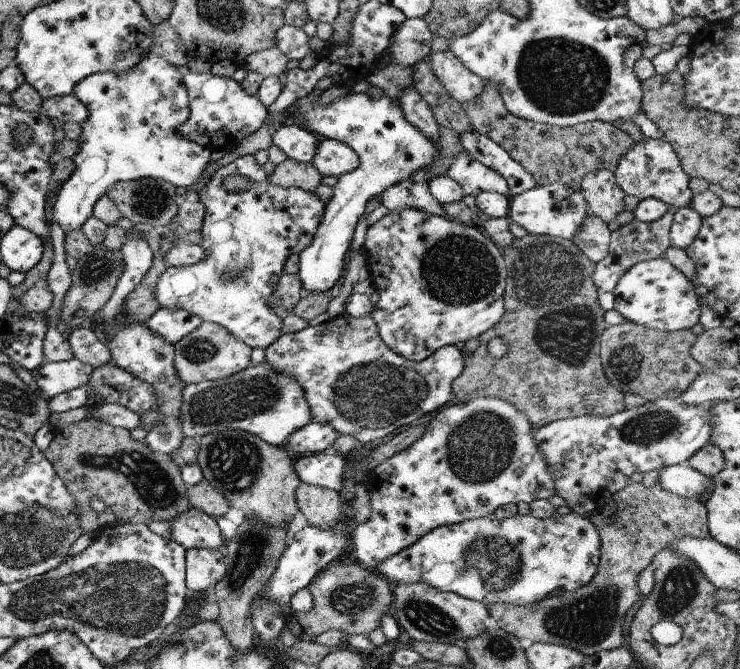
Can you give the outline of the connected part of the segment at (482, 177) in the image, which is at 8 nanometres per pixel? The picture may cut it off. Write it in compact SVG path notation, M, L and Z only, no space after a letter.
M463 149L451 158L451 164L446 172L462 188L463 194L475 197L480 192L497 192L507 196L506 182L491 168L473 160Z

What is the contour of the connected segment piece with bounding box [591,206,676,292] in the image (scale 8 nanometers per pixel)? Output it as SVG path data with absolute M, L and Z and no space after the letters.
M668 206L667 212L653 222L643 223L634 218L631 222L610 232L607 256L594 264L593 274L591 274L592 282L597 291L612 292L617 280L631 266L638 262L662 257L665 248L670 244L668 230L675 211L676 209L673 206Z

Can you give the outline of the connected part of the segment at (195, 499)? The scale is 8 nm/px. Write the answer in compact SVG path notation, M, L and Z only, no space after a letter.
M203 480L195 486L186 486L184 495L190 507L203 511L214 520L223 516L229 508L229 502L225 502L223 496Z

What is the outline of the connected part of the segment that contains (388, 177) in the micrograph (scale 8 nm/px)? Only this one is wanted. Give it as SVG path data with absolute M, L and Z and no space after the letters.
M314 90L307 94L307 96L297 98L295 102L292 102L292 106L295 106L297 114L301 116L300 126L311 134L316 135L318 139L337 140L346 144L357 154L359 166L351 172L336 176L337 182L332 188L332 196L325 204L321 222L317 226L312 241L307 248L304 248L298 254L296 275L299 278L299 282L301 282L303 294L325 292L339 281L341 270L346 266L353 229L355 228L358 217L362 216L363 208L369 198L379 196L383 190L393 186L393 184L397 184L399 180L407 180L413 172L417 172L417 170L421 170L421 168L432 164L440 150L438 143L433 144L429 138L425 138L423 134L419 134L417 128L411 128L411 124L403 118L403 111L400 109L400 104L397 104L395 98L391 100L391 98L382 95L377 100L370 100L366 94L356 94L349 91L345 95L340 96L340 98L337 98L335 102L330 102L326 106L323 106L323 104L317 104L315 102L318 95Z

